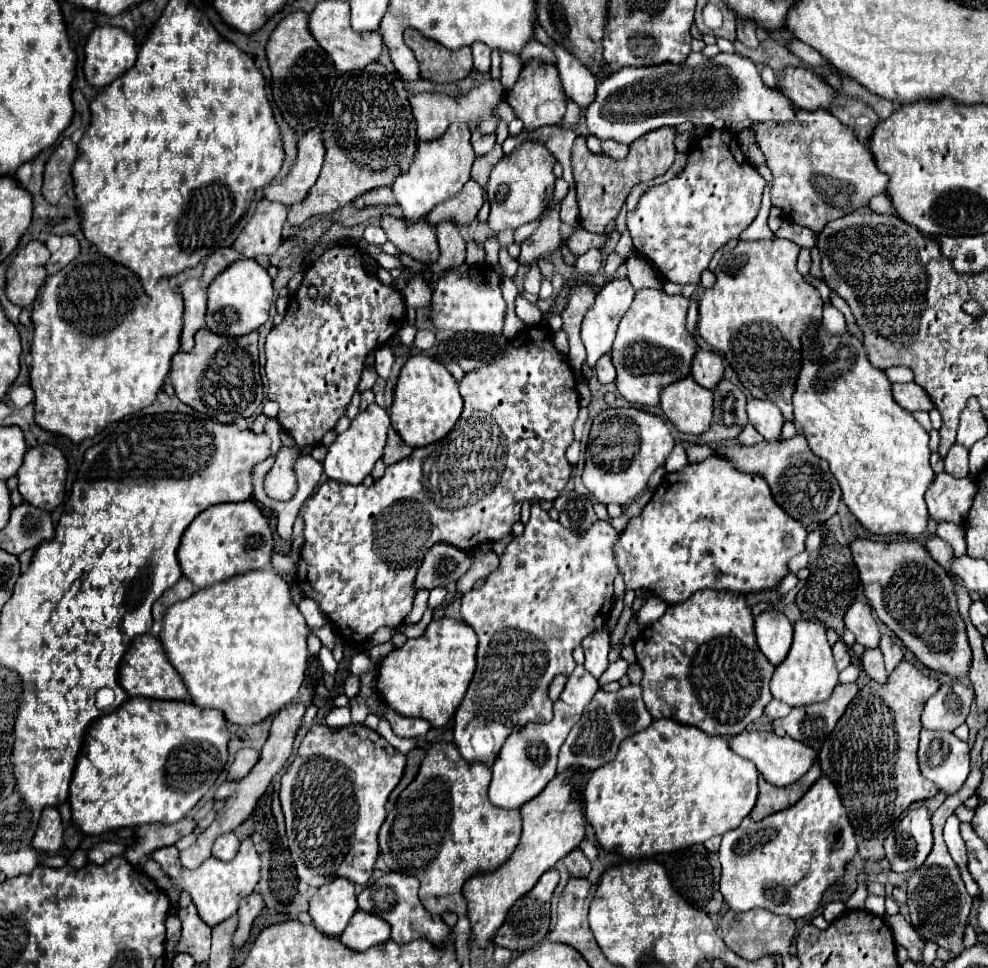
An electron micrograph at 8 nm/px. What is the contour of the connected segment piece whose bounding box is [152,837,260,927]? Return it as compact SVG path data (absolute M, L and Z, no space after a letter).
M246 837L240 845L240 851L236 855L234 861L230 863L222 863L214 857L210 857L206 863L202 863L198 869L188 871L182 869L179 861L179 851L176 847L164 847L152 853L152 859L162 865L162 869L166 871L168 877L172 877L172 885L168 889L168 895L172 901L178 899L180 891L190 893L192 903L198 909L198 915L204 919L206 925L214 927L218 923L222 923L224 919L232 917L238 911L238 901L244 895L250 895L250 891L254 891L258 879L260 879L260 855L252 843L252 837Z

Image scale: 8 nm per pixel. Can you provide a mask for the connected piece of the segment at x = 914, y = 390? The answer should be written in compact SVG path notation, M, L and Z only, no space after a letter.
M906 383L906 385L892 385L892 395L898 405L902 405L906 411L932 411L934 403L930 401L928 393L918 383Z

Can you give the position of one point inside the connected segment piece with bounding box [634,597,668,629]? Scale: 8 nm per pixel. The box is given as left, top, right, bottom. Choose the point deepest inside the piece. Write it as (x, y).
(654, 608)

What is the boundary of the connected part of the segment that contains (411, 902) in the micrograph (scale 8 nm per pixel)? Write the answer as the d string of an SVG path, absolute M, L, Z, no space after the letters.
M386 873L380 879L366 885L366 889L358 895L358 907L366 913L378 915L380 919L388 921L392 927L392 941L398 945L404 945L414 939L426 939L436 947L442 947L446 939L450 937L452 929L440 919L440 915L432 915L426 911L418 899L418 879L402 875L402 873Z

